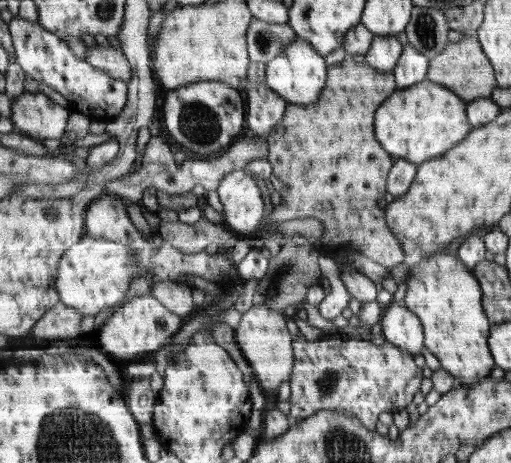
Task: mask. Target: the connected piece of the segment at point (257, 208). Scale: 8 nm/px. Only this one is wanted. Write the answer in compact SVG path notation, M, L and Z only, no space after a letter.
M240 169L226 174L218 186L224 203L225 226L249 236L264 218L264 194L249 171Z

